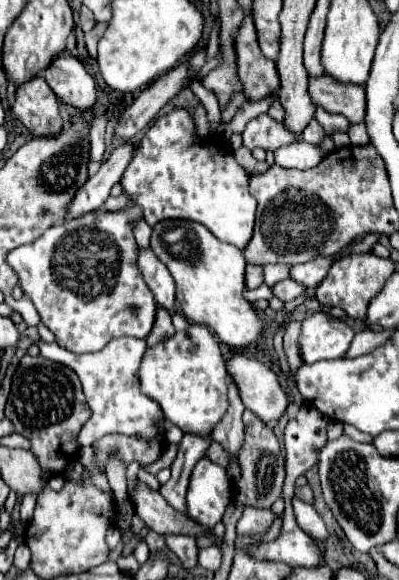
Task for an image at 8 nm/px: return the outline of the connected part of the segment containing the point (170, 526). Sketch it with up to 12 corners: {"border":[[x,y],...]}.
{"border":[[135,480],[135,514],[157,534],[201,536],[207,528],[175,512]]}

